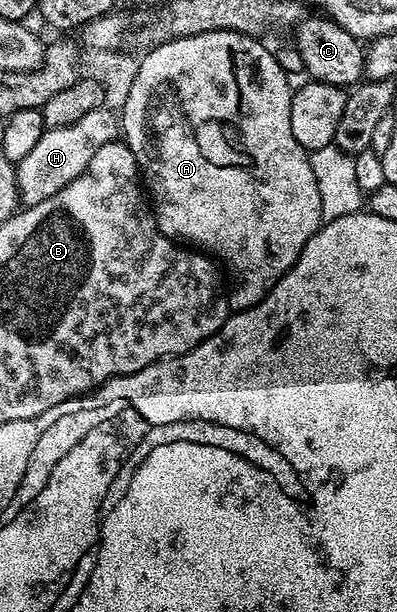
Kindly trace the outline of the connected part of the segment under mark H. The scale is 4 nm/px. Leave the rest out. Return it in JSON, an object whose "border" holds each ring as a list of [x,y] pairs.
{"border":[[[105,106],[80,117],[76,125],[46,129],[36,145],[29,150],[28,155],[16,163],[18,198],[21,206],[40,205],[40,201],[60,193],[64,185],[76,181],[76,177],[80,177],[80,173],[88,169],[88,161],[96,157],[96,149],[115,142],[119,135],[119,116],[114,116]]]}

